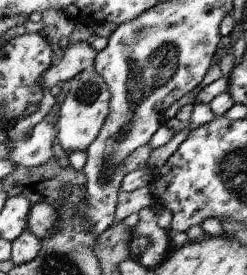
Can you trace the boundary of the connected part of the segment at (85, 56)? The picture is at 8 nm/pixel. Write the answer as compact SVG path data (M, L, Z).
M86 41L76 42L64 50L64 57L56 66L51 65L43 74L42 87L52 88L59 82L72 79L78 72L94 65L98 52Z

